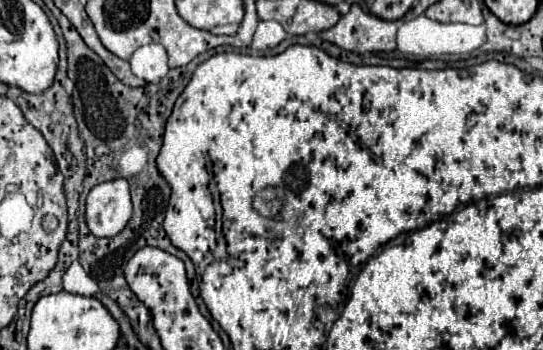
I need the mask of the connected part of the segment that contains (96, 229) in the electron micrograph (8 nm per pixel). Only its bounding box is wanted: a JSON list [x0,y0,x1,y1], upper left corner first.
[87,179,131,237]

